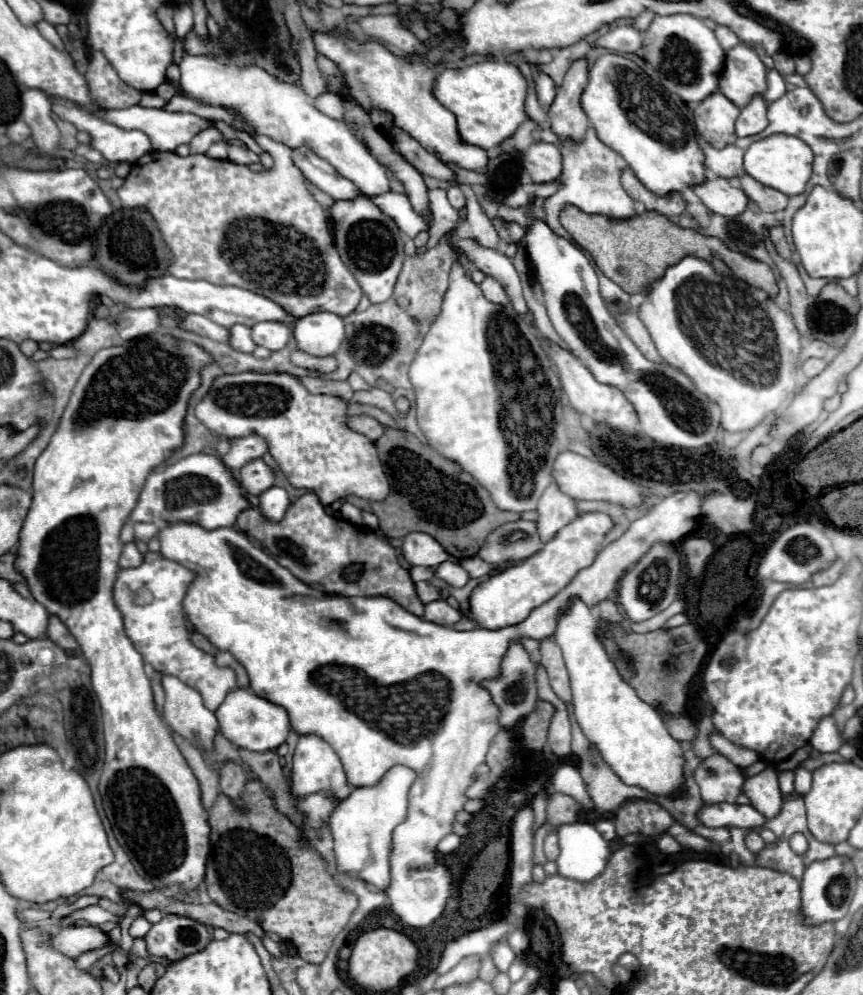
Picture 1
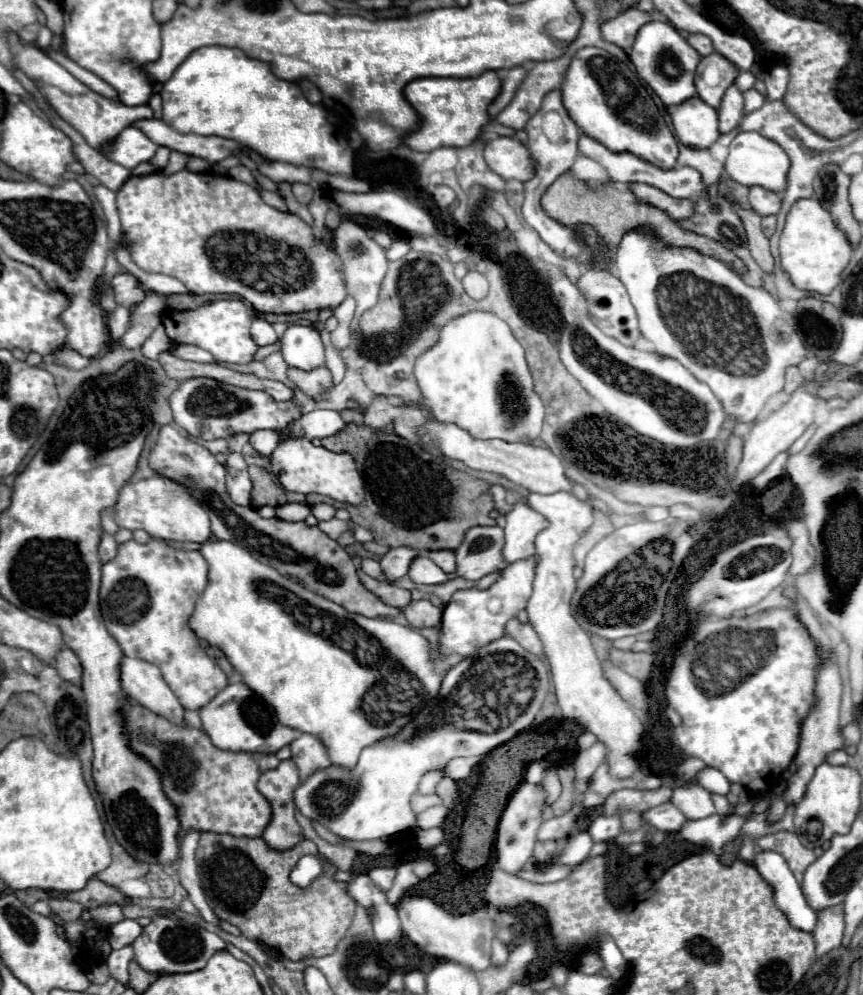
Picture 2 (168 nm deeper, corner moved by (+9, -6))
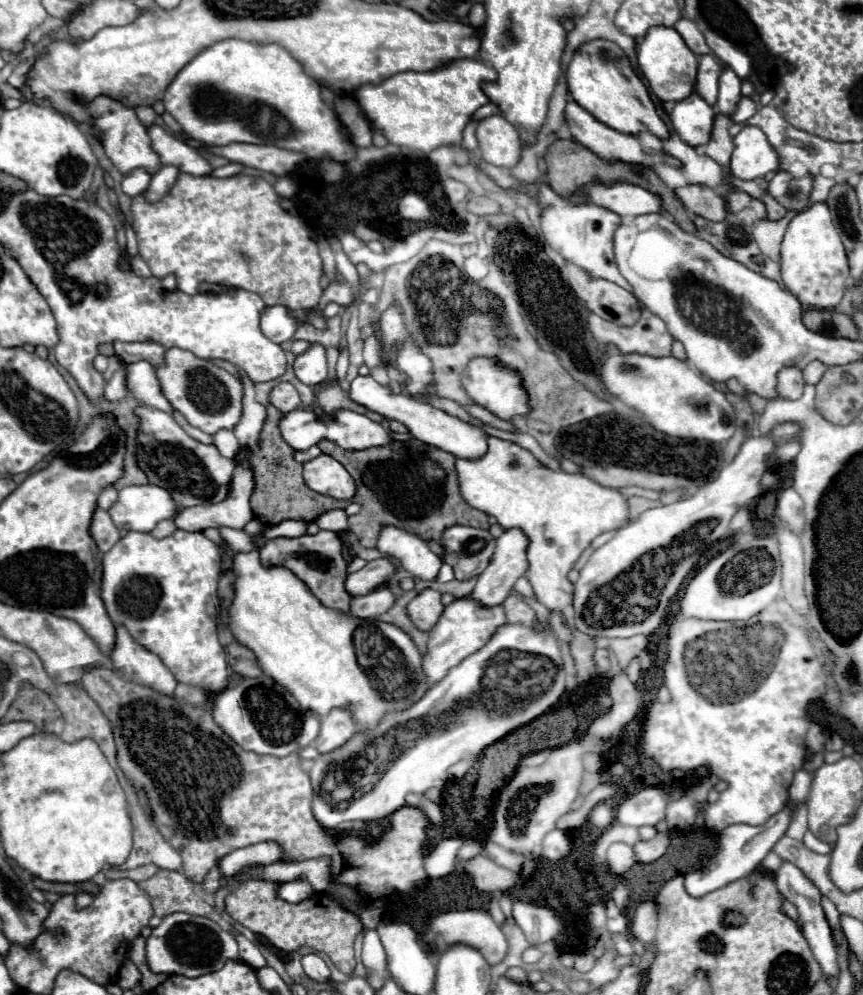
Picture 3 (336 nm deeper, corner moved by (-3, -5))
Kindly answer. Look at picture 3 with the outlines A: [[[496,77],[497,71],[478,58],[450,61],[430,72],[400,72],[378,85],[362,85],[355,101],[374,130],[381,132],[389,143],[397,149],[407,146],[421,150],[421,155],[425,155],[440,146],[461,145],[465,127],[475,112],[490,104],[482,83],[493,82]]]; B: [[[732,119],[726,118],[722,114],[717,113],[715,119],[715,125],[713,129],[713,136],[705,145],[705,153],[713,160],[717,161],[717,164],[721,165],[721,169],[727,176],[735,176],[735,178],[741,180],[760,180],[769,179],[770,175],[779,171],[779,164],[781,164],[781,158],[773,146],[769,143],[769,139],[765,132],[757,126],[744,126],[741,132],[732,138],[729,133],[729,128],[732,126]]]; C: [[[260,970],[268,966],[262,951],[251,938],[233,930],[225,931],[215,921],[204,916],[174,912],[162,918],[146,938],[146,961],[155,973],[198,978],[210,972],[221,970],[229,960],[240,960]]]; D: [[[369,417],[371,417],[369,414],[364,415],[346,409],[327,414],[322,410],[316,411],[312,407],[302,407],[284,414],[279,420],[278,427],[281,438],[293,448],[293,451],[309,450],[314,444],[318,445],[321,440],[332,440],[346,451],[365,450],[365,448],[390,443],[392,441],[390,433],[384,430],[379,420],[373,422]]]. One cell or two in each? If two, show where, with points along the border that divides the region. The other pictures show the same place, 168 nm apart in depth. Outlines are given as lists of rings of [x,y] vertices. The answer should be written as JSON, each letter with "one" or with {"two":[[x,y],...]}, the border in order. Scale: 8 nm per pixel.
{"A":"one","B":{"two":[[732,138],[733,149],[729,157],[729,170],[732,174]]},"C":{"two":[[234,932],[237,946],[239,959]]},"D":"one"}

